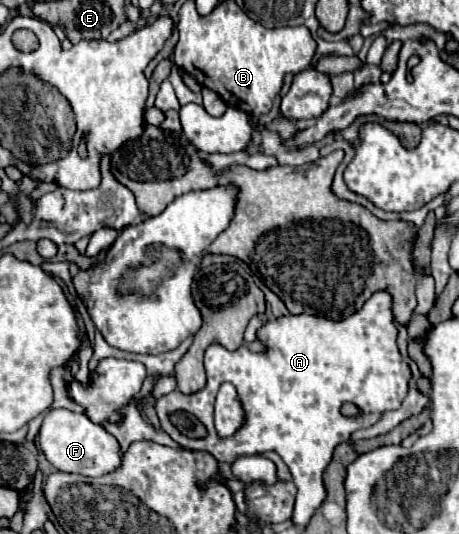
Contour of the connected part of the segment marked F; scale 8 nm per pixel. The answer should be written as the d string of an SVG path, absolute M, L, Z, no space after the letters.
M49 409L39 427L39 449L45 453L47 461L65 473L77 473L85 477L99 477L115 471L121 463L119 443L105 427L93 423L83 413L73 413L69 409Z

